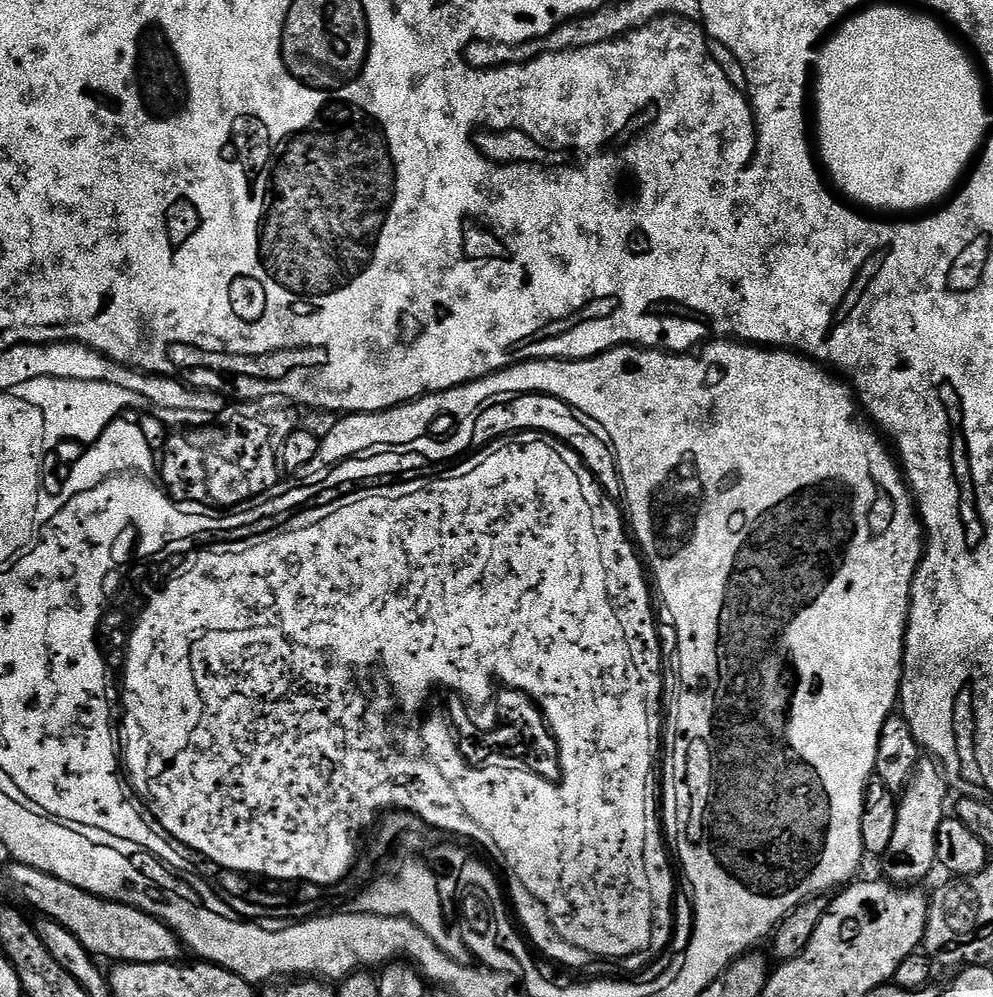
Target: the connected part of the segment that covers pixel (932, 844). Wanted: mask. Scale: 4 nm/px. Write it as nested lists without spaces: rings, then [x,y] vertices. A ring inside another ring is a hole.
[[[920,758],[912,771],[910,782],[898,796],[894,834],[890,837],[890,846],[884,851],[883,879],[897,886],[916,886],[919,880],[928,876],[936,863],[936,835],[938,826],[946,818],[944,803],[950,797],[948,781],[939,764],[931,758]]]

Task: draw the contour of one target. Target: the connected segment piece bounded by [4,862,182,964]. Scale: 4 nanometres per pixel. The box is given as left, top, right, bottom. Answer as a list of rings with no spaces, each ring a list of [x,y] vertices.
[[[15,862],[9,865],[4,872],[5,878],[8,879],[9,890],[18,899],[25,900],[34,911],[40,912],[36,914],[58,922],[63,928],[70,930],[70,934],[74,934],[74,938],[78,938],[78,942],[82,942],[82,946],[86,946],[86,950],[91,952],[93,957],[109,956],[112,962],[125,964],[163,964],[181,959],[182,944],[177,939],[177,934],[163,920],[149,916],[148,913],[129,904],[119,904],[117,900],[106,900],[103,896],[95,896],[78,886],[70,886],[70,882],[62,882],[62,878],[54,878],[49,872]]]

